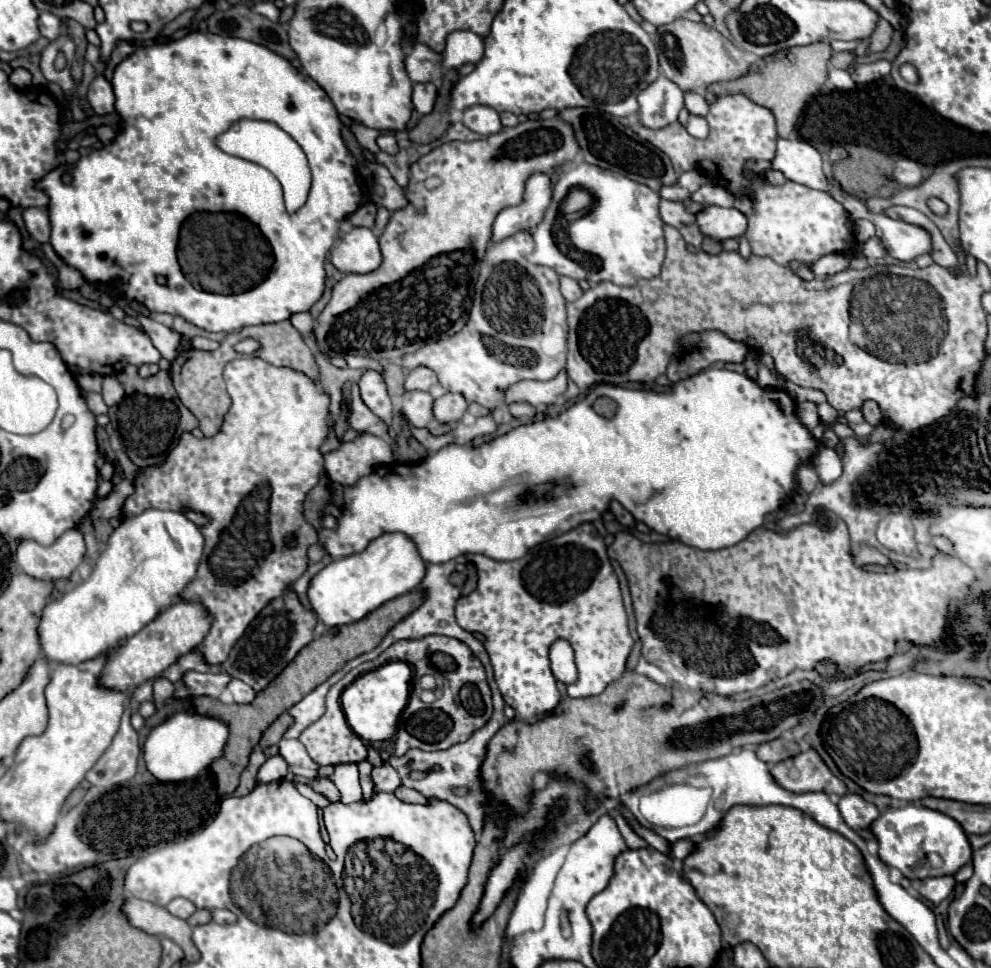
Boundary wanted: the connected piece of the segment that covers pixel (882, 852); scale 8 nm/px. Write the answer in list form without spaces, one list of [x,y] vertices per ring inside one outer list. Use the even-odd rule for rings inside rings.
[[[889,806],[873,824],[871,832],[879,842],[879,858],[893,868],[899,868],[905,878],[931,878],[931,876],[945,876],[945,874],[955,874],[963,864],[971,860],[971,844],[963,832],[963,828],[951,818],[945,816],[943,812],[925,808],[925,806],[899,806],[893,808]],[[927,854],[939,854],[943,864],[939,868],[931,864],[923,864],[921,868],[915,868],[915,864],[927,856]]]

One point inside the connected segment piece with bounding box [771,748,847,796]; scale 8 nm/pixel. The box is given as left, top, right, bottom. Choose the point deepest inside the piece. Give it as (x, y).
(807, 772)

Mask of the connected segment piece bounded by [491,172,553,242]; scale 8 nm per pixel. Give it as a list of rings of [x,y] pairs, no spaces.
[[[535,172],[533,176],[529,176],[525,184],[523,202],[499,212],[493,224],[491,240],[497,242],[521,230],[533,230],[543,220],[543,212],[551,204],[551,194],[553,194],[553,184],[549,174]]]

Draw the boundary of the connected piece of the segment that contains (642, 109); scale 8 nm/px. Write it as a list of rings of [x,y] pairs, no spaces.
[[[659,76],[639,92],[639,120],[647,128],[663,128],[677,120],[683,108],[683,90],[667,76]]]

